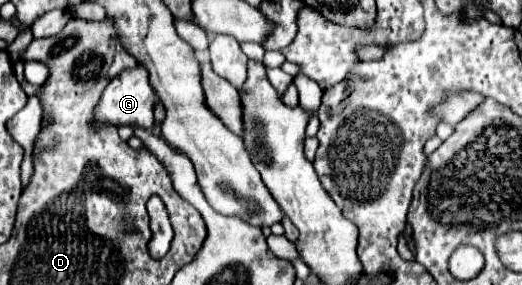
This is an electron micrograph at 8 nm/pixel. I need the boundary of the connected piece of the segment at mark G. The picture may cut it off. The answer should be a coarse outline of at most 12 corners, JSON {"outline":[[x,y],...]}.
{"outline":[[137,65],[93,109],[95,129],[151,129],[155,93]]}

